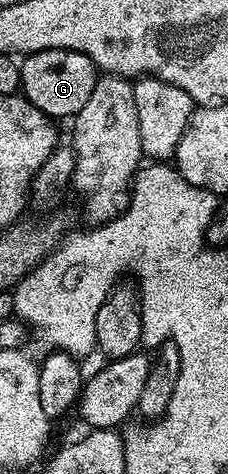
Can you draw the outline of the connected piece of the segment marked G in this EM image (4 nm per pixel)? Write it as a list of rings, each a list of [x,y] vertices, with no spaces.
[[[62,48],[30,52],[20,61],[20,66],[20,91],[25,99],[51,118],[77,116],[79,110],[83,110],[83,105],[87,103],[87,98],[91,98],[91,90],[95,90],[95,82],[99,75],[99,69],[91,62],[91,58],[87,58],[87,54]]]

